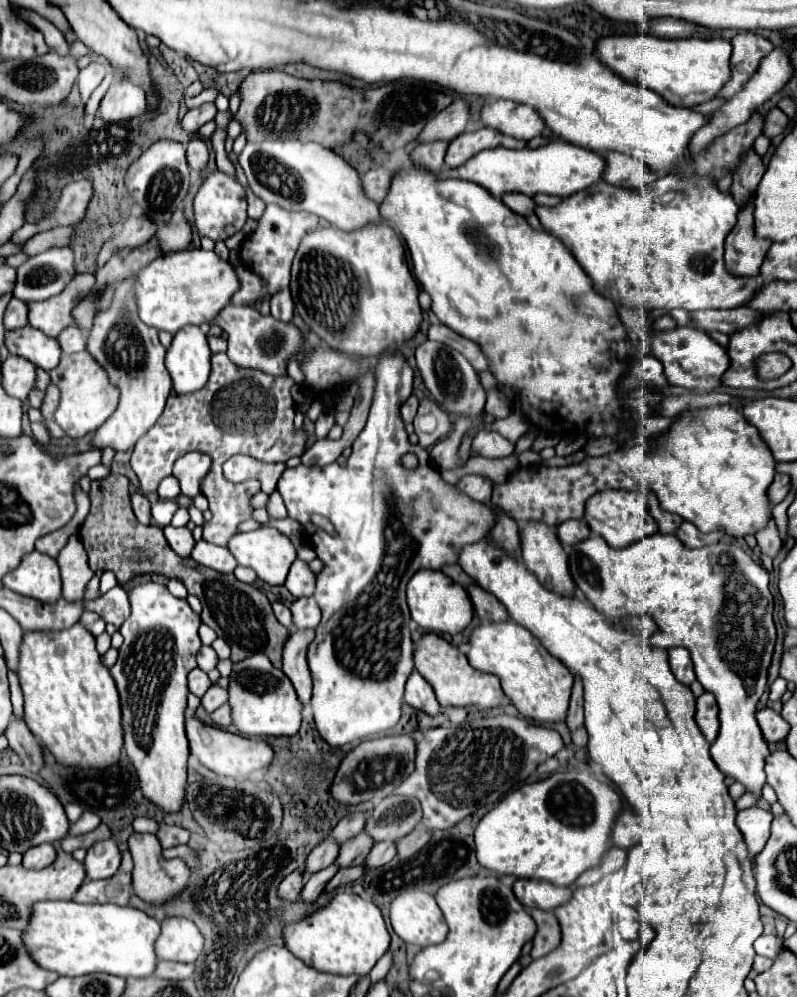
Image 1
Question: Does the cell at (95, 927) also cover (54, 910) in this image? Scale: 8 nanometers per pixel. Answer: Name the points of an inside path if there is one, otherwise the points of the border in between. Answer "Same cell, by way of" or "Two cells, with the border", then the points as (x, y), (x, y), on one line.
Same cell, by way of (73, 922)

